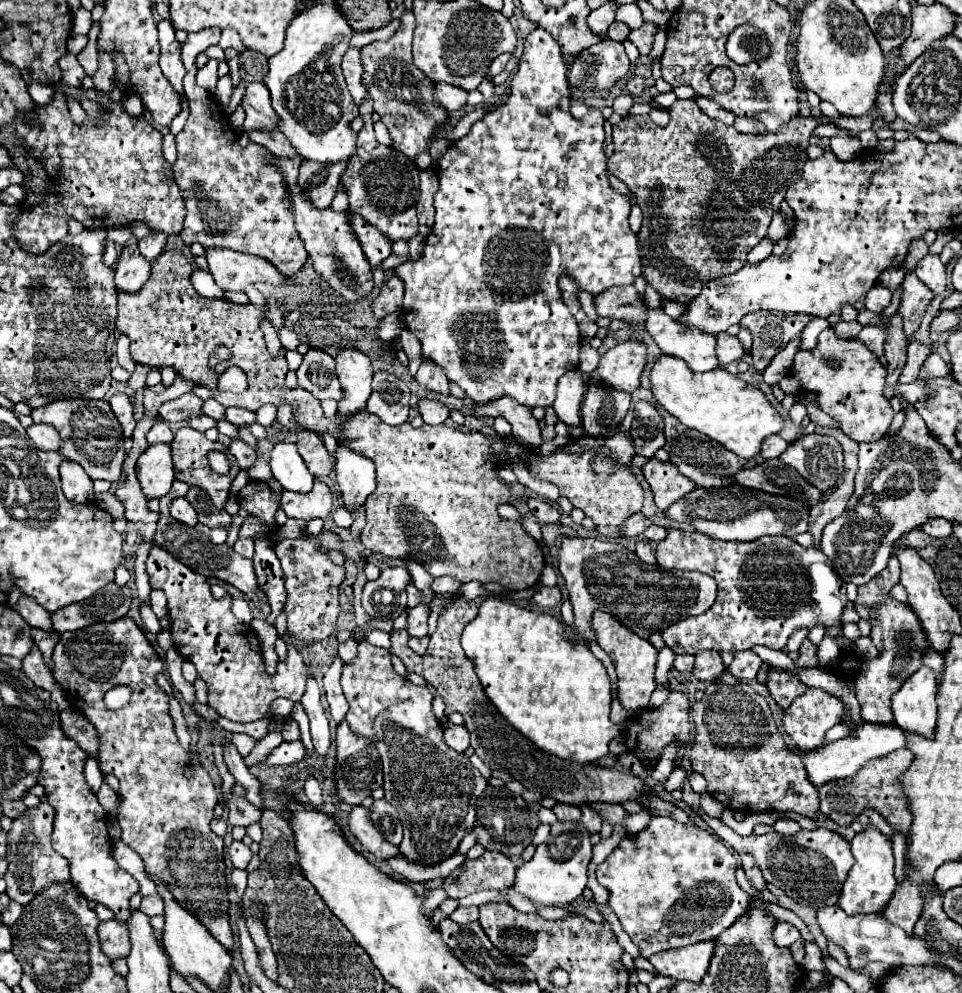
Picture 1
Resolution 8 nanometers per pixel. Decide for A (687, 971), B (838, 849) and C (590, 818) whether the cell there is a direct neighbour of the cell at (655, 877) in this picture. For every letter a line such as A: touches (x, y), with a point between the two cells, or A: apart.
A: touches (681, 946)
B: touches (723, 841)
C: apart

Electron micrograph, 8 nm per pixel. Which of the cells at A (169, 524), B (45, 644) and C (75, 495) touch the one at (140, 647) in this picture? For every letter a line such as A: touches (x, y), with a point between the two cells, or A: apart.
A: apart
B: touches (53, 650)
C: apart

